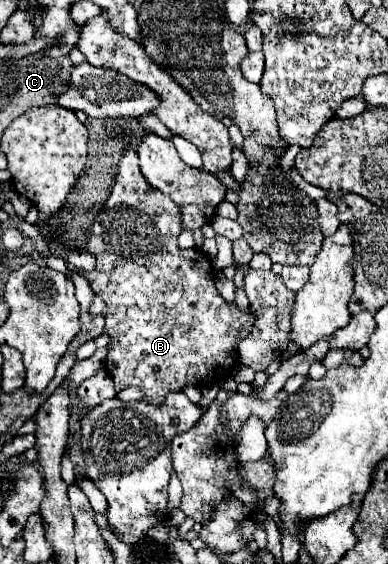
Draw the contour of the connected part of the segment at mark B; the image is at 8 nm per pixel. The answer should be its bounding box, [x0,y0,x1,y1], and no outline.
[77,145,253,405]

